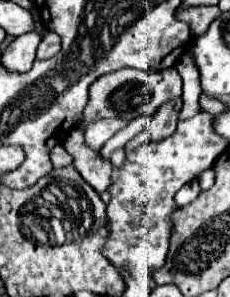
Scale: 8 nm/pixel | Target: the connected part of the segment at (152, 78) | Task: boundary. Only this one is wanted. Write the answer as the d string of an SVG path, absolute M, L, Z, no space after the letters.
M175 66L149 74L135 68L121 68L97 78L89 88L89 102L83 112L87 116L117 116L125 120L133 120L143 114L155 114L157 108L169 100L181 98L183 82Z

